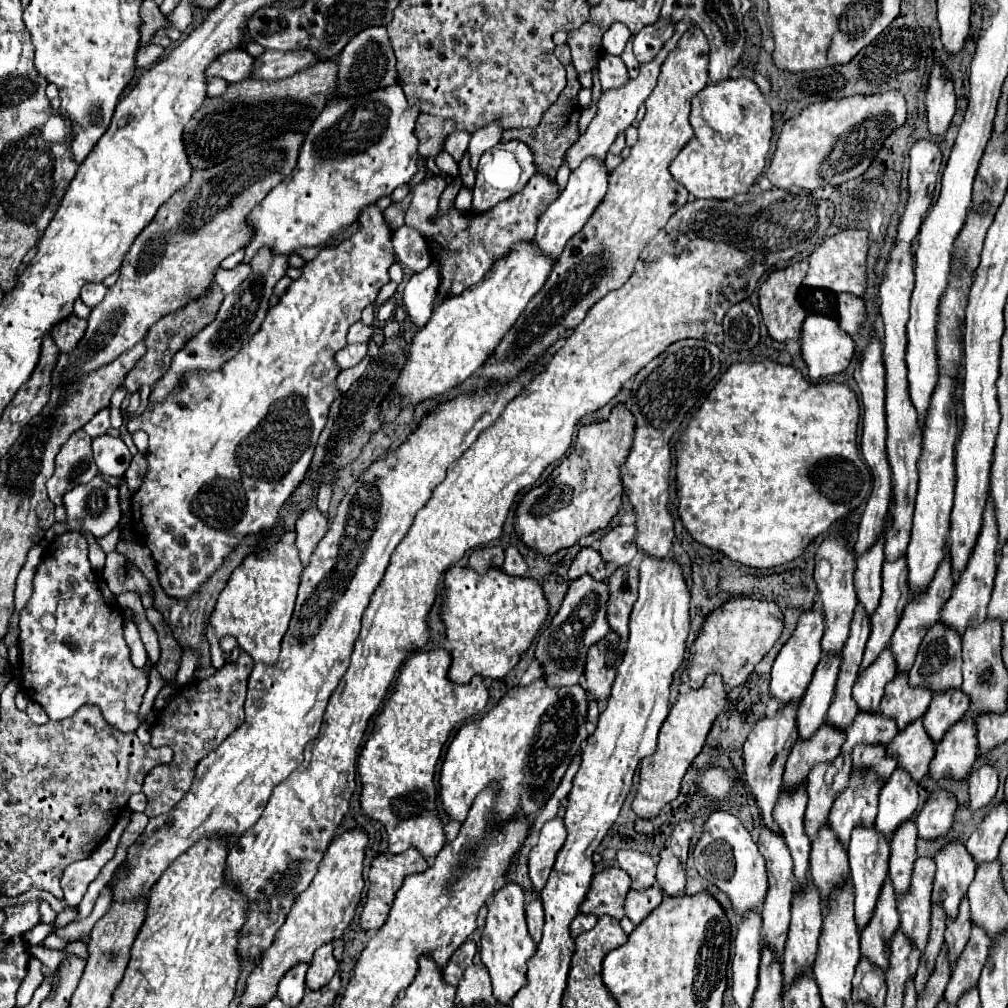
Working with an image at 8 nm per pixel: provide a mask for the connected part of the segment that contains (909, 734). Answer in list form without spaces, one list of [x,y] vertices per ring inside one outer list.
[[[911,722],[907,730],[901,730],[895,736],[895,742],[887,746],[887,754],[897,758],[897,766],[907,770],[915,782],[921,782],[921,778],[929,770],[929,762],[935,754],[935,744],[923,730],[921,722]]]

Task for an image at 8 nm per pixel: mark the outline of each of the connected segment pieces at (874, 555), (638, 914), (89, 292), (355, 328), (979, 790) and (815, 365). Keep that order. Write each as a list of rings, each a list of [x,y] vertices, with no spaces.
[[[883,538],[857,560],[855,592],[867,616],[873,616],[881,600],[881,566],[883,566]]]
[[[655,884],[647,890],[629,890],[627,894],[627,902],[625,902],[625,910],[627,916],[639,924],[653,908],[657,908],[663,900],[663,890]]]
[[[103,282],[87,284],[87,286],[83,286],[83,290],[81,290],[81,300],[83,300],[89,308],[93,308],[93,306],[97,306],[97,304],[105,298],[107,290],[109,290],[109,288],[107,288]]]
[[[355,322],[355,324],[349,328],[347,342],[349,342],[349,344],[355,344],[355,342],[367,342],[371,334],[373,334],[373,328],[371,328],[371,326],[365,326],[363,322]]]
[[[979,766],[969,776],[969,796],[971,796],[971,810],[981,810],[983,806],[991,804],[995,798],[999,780],[997,770],[991,766]]]
[[[809,314],[803,322],[803,334],[801,334],[801,354],[803,360],[809,368],[809,376],[813,380],[819,378],[827,378],[833,374],[843,372],[849,362],[855,356],[855,342],[851,340],[851,336],[847,332],[843,332],[839,328],[839,322],[827,316],[819,316],[819,314]]]

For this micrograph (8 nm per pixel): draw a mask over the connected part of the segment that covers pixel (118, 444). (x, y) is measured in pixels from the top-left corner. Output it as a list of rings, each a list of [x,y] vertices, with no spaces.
[[[99,436],[93,440],[93,458],[101,474],[107,476],[123,476],[129,462],[131,454],[129,448],[125,446],[123,438],[113,438],[113,436]]]

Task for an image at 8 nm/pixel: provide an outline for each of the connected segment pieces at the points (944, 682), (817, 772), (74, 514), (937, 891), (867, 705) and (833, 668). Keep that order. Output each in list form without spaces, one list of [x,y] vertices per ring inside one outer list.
[[[937,622],[921,642],[917,660],[909,670],[909,686],[927,686],[933,694],[947,692],[961,686],[961,636],[953,630],[943,630],[943,624]]]
[[[851,754],[835,758],[827,766],[815,766],[807,778],[807,812],[805,812],[805,832],[811,842],[817,838],[819,830],[827,824],[829,812],[837,794],[847,788],[851,774]]]
[[[95,476],[89,484],[81,484],[75,486],[71,492],[67,492],[63,496],[63,506],[67,512],[67,518],[63,522],[55,522],[47,532],[45,532],[45,540],[55,540],[57,536],[61,536],[63,532],[69,530],[83,530],[93,534],[95,538],[103,538],[107,536],[121,520],[121,504],[119,504],[119,490],[113,488],[111,484],[107,484],[103,478]]]
[[[959,842],[945,846],[935,856],[935,864],[937,872],[931,900],[935,904],[941,904],[949,918],[957,918],[959,904],[965,898],[969,884],[973,882],[977,866],[975,862],[971,862],[965,846]]]
[[[885,650],[883,656],[879,656],[879,662],[863,670],[863,674],[859,674],[859,680],[853,686],[853,700],[857,702],[859,712],[875,714],[885,696],[885,686],[895,676],[897,674],[895,662],[891,662],[891,650]]]
[[[823,658],[815,670],[815,678],[811,680],[811,686],[807,688],[807,694],[801,698],[797,706],[797,732],[799,740],[809,740],[819,726],[823,724],[823,718],[827,714],[827,708],[831,704],[835,682],[839,674],[839,658]]]

